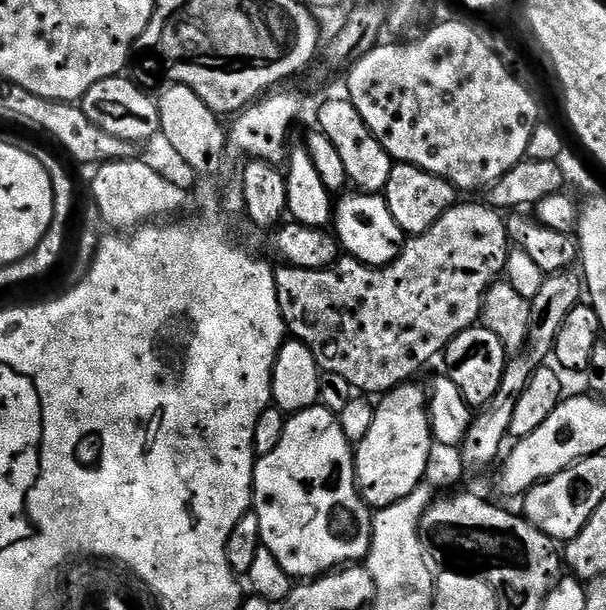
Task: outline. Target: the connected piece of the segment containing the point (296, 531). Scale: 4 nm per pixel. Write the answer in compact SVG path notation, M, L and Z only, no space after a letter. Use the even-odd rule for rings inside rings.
M322 405L311 406L291 415L284 423L278 448L256 459L252 473L252 505L258 516L260 540L282 564L294 580L311 580L337 568L367 559L372 543L373 511L364 502L356 484L356 460L353 443L342 432L342 424L334 412Z

